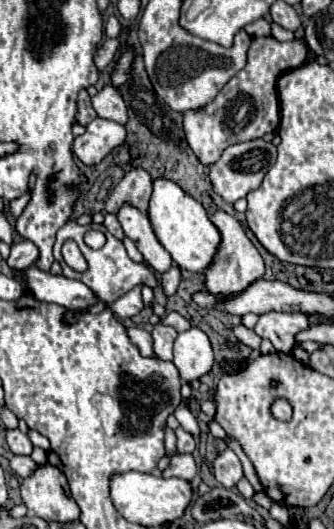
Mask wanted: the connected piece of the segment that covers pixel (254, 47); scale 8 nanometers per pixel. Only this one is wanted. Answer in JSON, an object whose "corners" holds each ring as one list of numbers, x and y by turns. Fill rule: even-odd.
{"corners":[[254,37,248,49,246,67,236,73,224,89,202,109,184,113,184,133,186,141,204,165,218,161,222,151,234,143,250,141,274,133,280,123,280,107,276,81,282,73,300,67,306,61,308,49,302,41,294,39,290,43,280,43,274,37]]}

